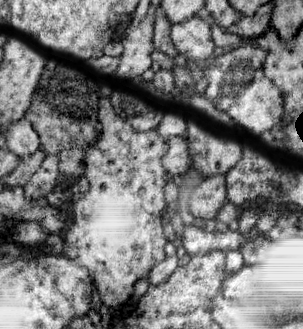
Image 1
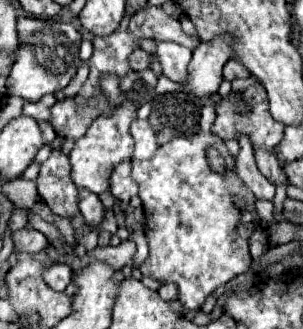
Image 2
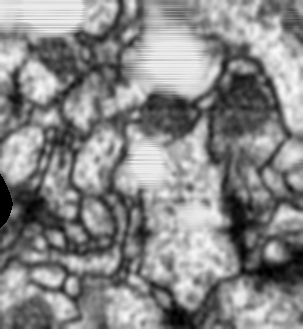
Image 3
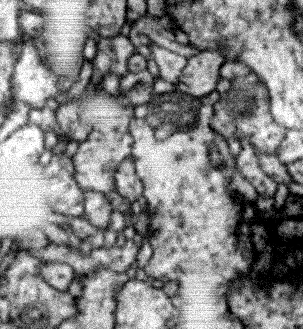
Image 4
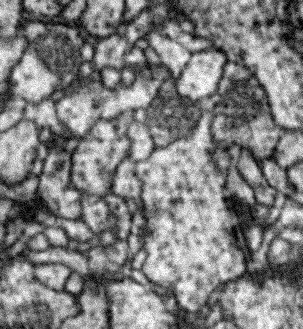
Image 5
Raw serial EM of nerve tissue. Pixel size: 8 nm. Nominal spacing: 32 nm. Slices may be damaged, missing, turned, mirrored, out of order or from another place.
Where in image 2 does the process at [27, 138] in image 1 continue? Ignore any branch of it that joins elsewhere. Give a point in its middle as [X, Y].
[299, 139]

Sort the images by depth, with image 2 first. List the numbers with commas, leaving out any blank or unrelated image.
2, 4, 5, 3, 1

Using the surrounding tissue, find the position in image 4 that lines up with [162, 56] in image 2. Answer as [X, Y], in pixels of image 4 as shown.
[159, 62]

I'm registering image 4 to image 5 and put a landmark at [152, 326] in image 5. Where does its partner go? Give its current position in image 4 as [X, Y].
[155, 323]

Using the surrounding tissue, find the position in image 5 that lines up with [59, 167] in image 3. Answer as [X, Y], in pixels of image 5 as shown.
[56, 169]

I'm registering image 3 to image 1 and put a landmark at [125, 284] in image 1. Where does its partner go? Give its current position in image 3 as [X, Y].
[178, 292]

